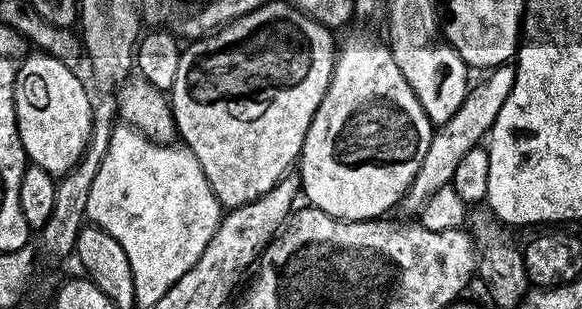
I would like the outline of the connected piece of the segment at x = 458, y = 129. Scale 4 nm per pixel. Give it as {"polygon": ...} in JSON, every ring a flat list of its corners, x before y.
{"polygon":[[513,64,494,66,486,74,489,75,478,86,477,83,470,85,469,95,463,100,463,104,459,104,459,112,455,112,455,116,451,116,451,120,447,120,443,125,434,129,433,139,427,148,427,156,405,197,401,199,400,209,420,212,425,207,425,201,432,194,439,188,452,183,459,160,463,160,463,156,467,156,467,152,478,149,482,145,483,139,493,129,495,116,499,116,499,108,503,108,507,96,511,96,517,68]]}

